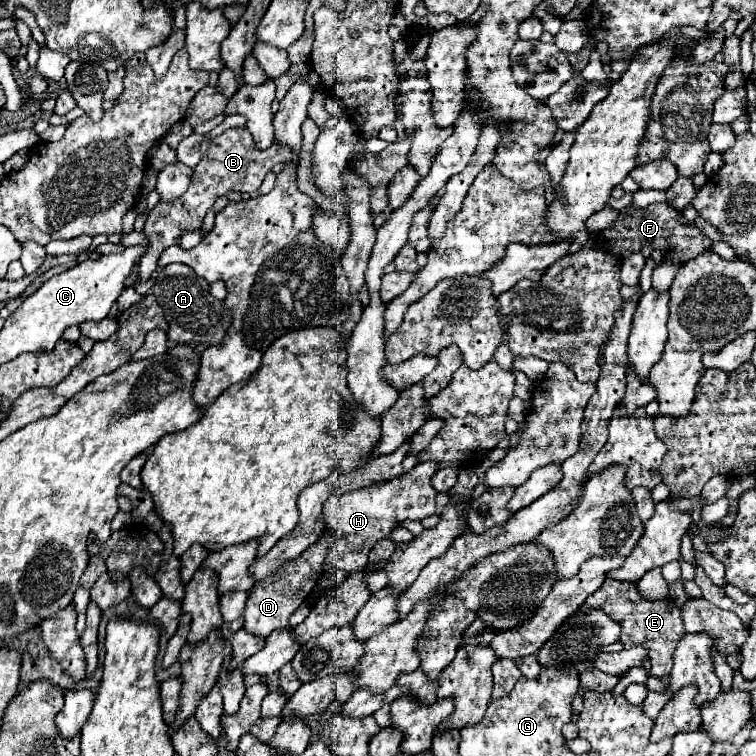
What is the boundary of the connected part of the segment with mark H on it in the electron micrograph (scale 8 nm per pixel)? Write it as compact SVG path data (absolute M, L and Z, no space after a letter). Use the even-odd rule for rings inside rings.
M420 462L408 474L402 474L390 482L376 484L370 488L346 492L346 494L332 494L322 508L322 524L324 528L334 530L334 544L328 552L324 562L324 572L340 568L348 574L360 572L368 564L368 552L374 544L392 534L392 530L402 524L404 520L424 520L426 516L434 514L436 508L436 490L430 486L430 476L438 470L434 462Z

